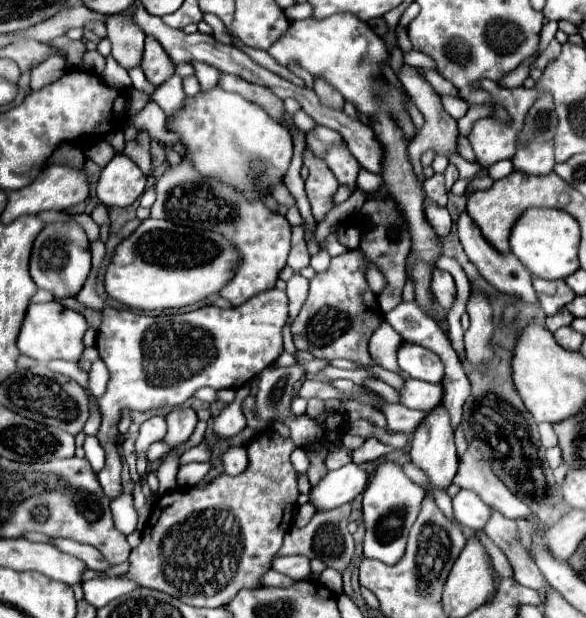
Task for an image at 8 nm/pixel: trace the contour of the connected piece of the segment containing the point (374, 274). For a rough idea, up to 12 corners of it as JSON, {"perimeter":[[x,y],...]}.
{"perimeter":[[368,264],[368,282],[380,294],[384,278],[374,264]]}

